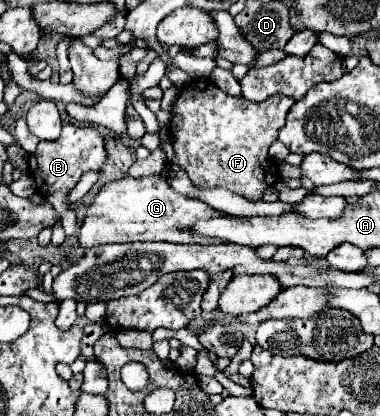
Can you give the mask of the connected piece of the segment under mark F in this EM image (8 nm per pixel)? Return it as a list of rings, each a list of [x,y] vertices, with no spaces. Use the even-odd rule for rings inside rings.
[[[200,78],[188,82],[182,90],[178,100],[172,106],[172,122],[170,122],[170,134],[172,134],[172,146],[176,152],[176,160],[172,164],[178,164],[186,170],[190,180],[200,188],[228,188],[248,200],[260,200],[262,194],[268,190],[268,186],[274,186],[278,180],[278,166],[268,160],[268,146],[276,140],[278,128],[284,124],[284,118],[288,110],[292,108],[294,98],[276,94],[270,96],[264,102],[250,102],[246,98],[234,98],[226,92],[222,92],[216,84]]]

